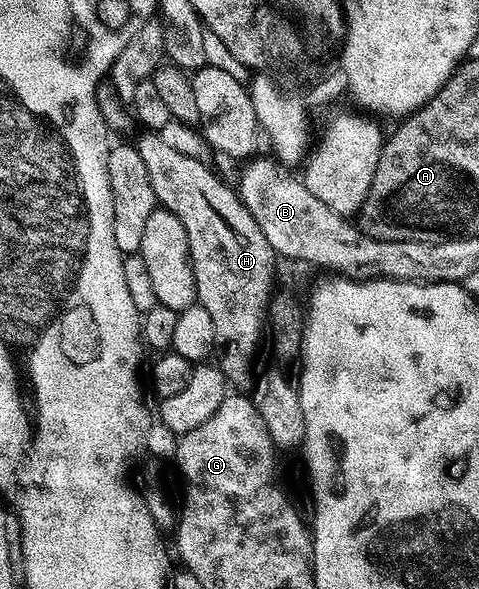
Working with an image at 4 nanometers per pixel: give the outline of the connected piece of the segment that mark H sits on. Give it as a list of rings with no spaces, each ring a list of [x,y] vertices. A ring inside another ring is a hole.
[[[146,131],[136,141],[140,151],[140,159],[144,159],[144,167],[148,167],[148,179],[152,179],[152,191],[155,202],[161,208],[172,211],[180,223],[184,223],[184,231],[188,231],[188,251],[192,271],[196,279],[198,292],[197,304],[204,306],[208,315],[212,315],[212,327],[216,327],[216,342],[223,349],[220,368],[227,382],[251,380],[250,364],[254,361],[254,352],[258,349],[258,340],[264,337],[266,309],[270,306],[270,295],[275,288],[274,261],[276,254],[273,247],[264,239],[264,231],[252,219],[248,207],[238,198],[237,192],[230,189],[205,165],[197,156],[189,157],[181,154],[170,144],[164,143],[161,132]]]

